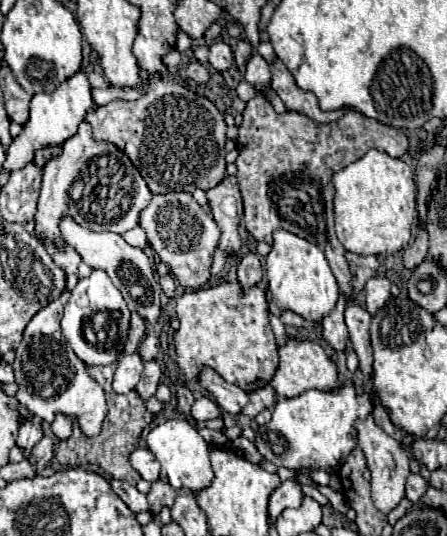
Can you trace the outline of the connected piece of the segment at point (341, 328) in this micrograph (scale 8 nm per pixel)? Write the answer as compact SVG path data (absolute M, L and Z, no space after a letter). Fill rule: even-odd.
M341 295L337 301L337 307L323 317L321 325L323 325L323 337L325 341L335 349L335 351L343 351L345 343L347 343L347 327L343 321L343 311L345 311L345 297Z

